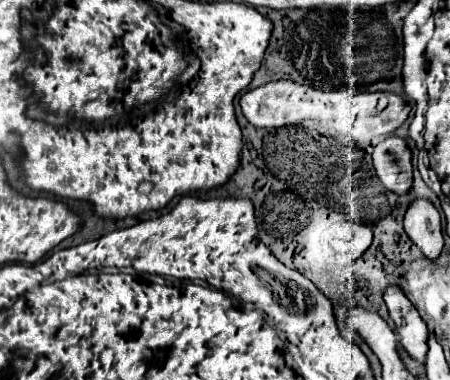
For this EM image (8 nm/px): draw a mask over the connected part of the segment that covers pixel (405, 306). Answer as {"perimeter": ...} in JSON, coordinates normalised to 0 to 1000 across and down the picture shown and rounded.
{"perimeter":[[[867,747],[853,763],[853,795],[862,805],[867,837],[880,853],[884,895],[920,947],[942,953],[951,926],[951,905],[947,905],[951,868],[929,816],[916,805],[916,795],[902,784],[902,774],[884,747]]]}

